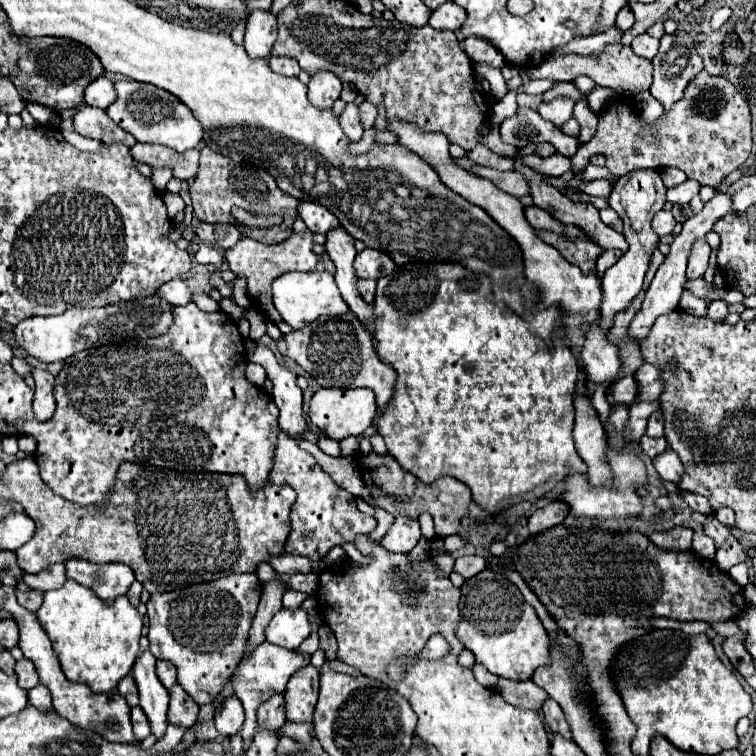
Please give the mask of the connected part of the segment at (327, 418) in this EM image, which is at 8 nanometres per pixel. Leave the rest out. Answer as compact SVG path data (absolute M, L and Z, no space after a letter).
M320 388L310 400L308 416L332 440L360 436L376 416L376 396L370 388Z

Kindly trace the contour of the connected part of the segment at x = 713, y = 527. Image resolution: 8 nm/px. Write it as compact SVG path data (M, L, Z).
M708 518L708 524L704 526L704 532L714 538L714 544L716 548L720 548L732 534L730 534L730 528L726 528L724 524L720 524L716 518Z

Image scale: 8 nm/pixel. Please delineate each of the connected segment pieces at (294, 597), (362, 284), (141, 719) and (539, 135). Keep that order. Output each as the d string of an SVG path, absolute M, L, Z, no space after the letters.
M288 590L286 594L284 594L284 604L290 608L290 610L294 610L296 606L300 606L302 604L302 600L306 598L306 594L304 592L296 592L296 590Z
M370 278L360 280L358 282L358 290L364 296L364 300L368 300L372 304L374 302L374 292L376 292L376 280L370 280Z
M140 706L132 708L132 726L134 726L136 740L144 740L146 736L150 736L150 722Z
M518 108L518 112L502 122L500 128L502 142L514 144L516 148L526 146L528 142L550 142L558 154L572 158L578 150L578 140L572 136L566 136L560 128L554 124L548 124L548 120L540 118L538 112L530 108Z

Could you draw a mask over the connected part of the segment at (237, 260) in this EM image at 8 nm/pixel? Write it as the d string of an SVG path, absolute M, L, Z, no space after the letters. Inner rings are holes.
M304 230L304 232L292 232L292 236L280 244L262 244L262 242L256 242L252 238L246 238L242 236L232 248L228 248L224 252L224 258L230 266L230 270L236 274L236 276L242 276L246 278L248 282L248 296L250 296L250 302L252 302L252 308L256 308L262 316L270 318L274 324L278 324L282 318L278 314L278 310L274 308L272 304L272 282L286 274L286 272L294 272L294 270L302 270L302 272L310 272L316 268L318 264L318 256L314 254L312 246L314 246L314 240L312 240L312 232L310 230Z

